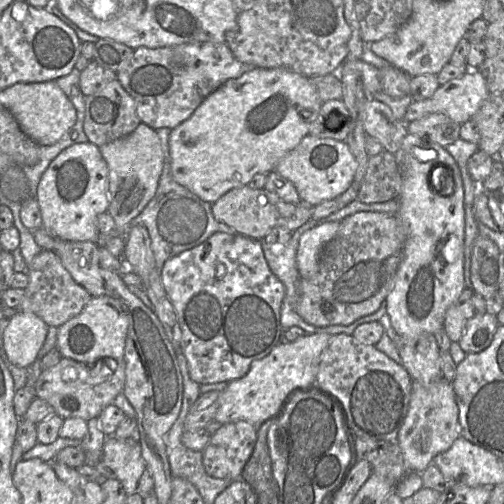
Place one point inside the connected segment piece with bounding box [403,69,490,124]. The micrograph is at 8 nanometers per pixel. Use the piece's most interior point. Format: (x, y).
(460, 98)

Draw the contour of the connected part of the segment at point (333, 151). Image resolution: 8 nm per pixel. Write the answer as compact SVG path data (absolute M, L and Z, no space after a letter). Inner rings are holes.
M306 135L277 163L273 171L295 186L303 205L314 207L338 198L350 187L356 172L356 161L345 141Z

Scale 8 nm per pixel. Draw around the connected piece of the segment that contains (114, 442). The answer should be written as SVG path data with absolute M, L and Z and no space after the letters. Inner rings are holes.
M107 436L102 457L94 468L106 479L121 482L128 496L137 492L139 480L147 470L141 445L131 438L117 439Z

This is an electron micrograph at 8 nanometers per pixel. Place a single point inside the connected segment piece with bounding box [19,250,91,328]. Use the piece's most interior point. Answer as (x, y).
(52, 294)

